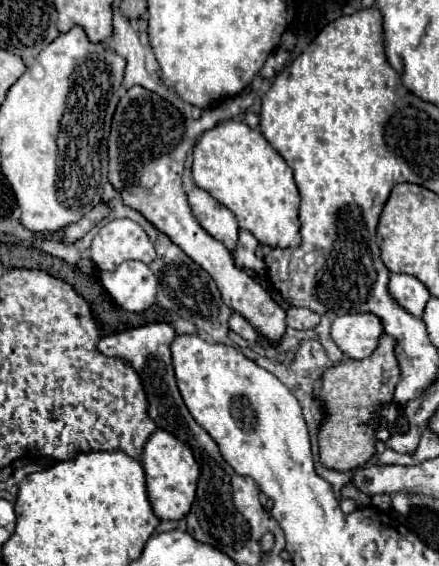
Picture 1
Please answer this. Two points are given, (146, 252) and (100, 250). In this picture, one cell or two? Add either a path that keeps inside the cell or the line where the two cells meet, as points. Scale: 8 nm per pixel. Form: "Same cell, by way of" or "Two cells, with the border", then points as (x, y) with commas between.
Same cell, by way of (121, 247)

